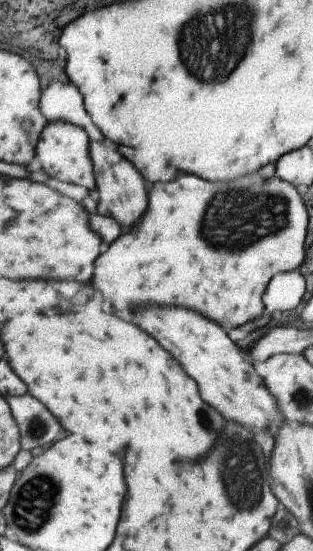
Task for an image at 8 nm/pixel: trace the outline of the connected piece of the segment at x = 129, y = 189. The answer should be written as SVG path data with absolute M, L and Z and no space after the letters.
M101 141L89 143L89 157L95 171L96 188L99 192L99 202L96 208L101 215L117 219L121 225L131 227L135 219L147 209L147 193L145 193L145 181L139 175L139 171L115 149L107 149Z

